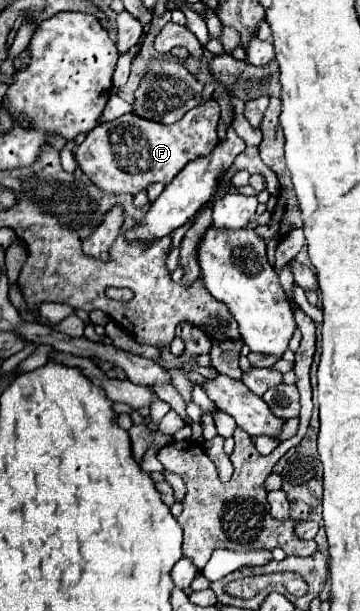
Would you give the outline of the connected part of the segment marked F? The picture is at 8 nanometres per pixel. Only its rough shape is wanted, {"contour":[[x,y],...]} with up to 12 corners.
{"contour":[[221,108],[167,126],[125,114],[79,144],[103,192],[169,184],[217,144]]}

